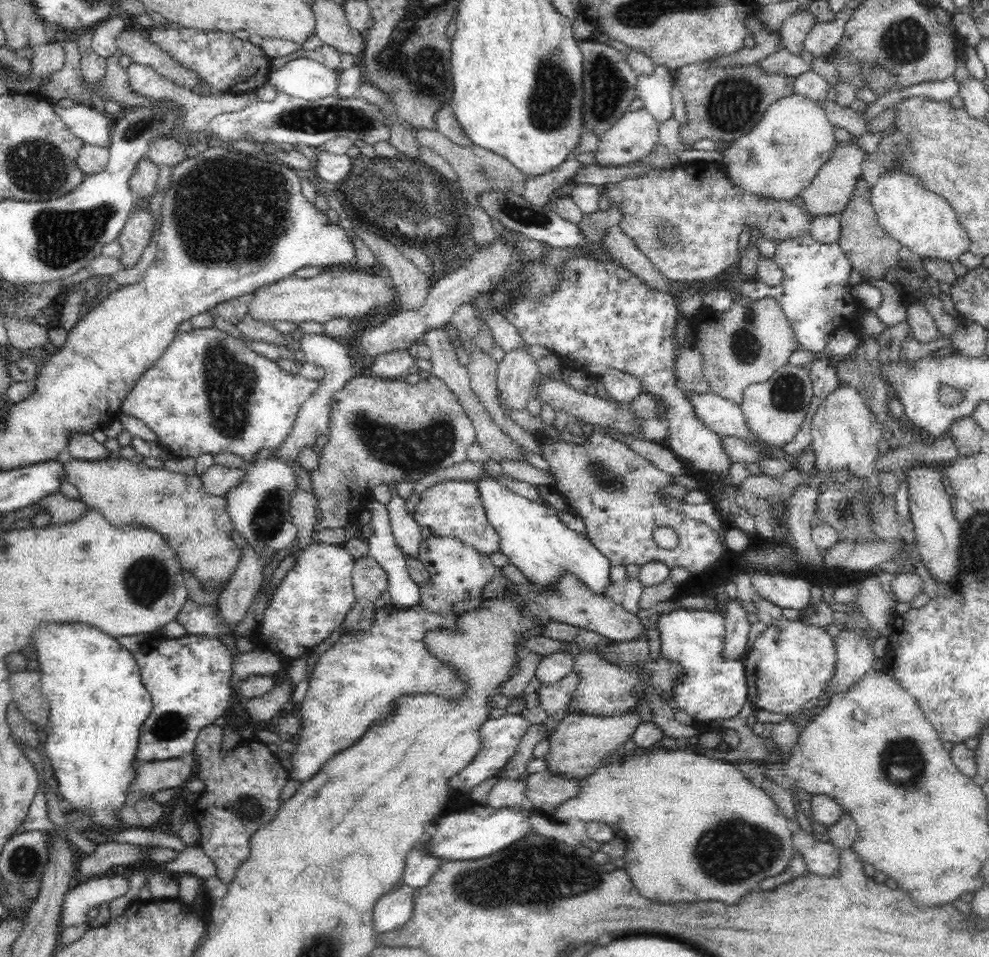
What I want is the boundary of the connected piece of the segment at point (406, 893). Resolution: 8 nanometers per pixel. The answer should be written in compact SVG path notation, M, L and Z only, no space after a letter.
M406 884L396 892L382 896L373 910L373 925L377 936L404 926L413 915L414 889Z

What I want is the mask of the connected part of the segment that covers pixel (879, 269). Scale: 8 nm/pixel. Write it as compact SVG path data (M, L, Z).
M864 178L856 183L854 194L846 208L839 214L842 232L839 245L850 261L850 266L861 274L865 279L880 280L883 276L900 261L901 244L892 238L882 227L879 226L874 207L871 203L871 188Z

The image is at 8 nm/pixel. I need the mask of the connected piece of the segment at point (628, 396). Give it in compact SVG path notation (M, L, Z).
M608 369L602 376L606 391L612 401L629 405L635 398L642 396L644 390L640 381L631 374Z

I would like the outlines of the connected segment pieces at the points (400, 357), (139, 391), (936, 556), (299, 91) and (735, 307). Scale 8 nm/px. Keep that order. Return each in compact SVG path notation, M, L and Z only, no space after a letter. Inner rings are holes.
M396 348L374 359L372 364L373 376L378 379L394 381L404 374L409 374L417 369L416 356L409 353L408 348L404 350Z
M208 326L208 328L192 328L188 332L177 331L174 334L173 341L166 346L166 350L162 352L159 360L154 362L154 365L150 366L149 369L146 369L141 378L138 378L134 389L129 392L127 398L122 400L121 413L142 421L156 435L156 440L168 448L171 457L197 459L203 454L220 455L229 453L241 457L246 462L246 466L248 466L248 464L256 461L258 450L262 450L262 448L278 448L289 437L302 404L318 388L320 388L318 380L306 379L299 372L294 375L282 370L276 361L254 352L245 343L245 340L237 336L234 338L227 332L215 329L212 326Z
M918 466L908 472L909 506L911 522L915 531L916 553L923 562L937 584L959 587L957 576L960 574L958 562L958 547L962 545L962 525L960 525L952 505L950 505L950 493L944 491L940 478L942 473L934 468Z
M296 58L269 72L266 83L292 98L314 99L337 96L339 72L308 58Z
M738 294L724 311L713 311L703 305L700 312L689 319L689 326L697 338L696 349L710 391L738 406L742 406L748 386L766 382L780 367L787 365L792 353L800 348L790 321L772 297L750 300Z

